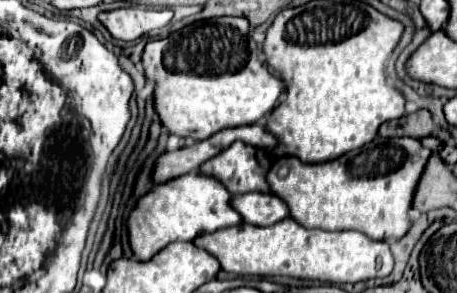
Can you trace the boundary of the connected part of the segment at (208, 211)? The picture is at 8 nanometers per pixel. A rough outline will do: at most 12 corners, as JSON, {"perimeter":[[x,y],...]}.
{"perimeter":[[217,177],[153,187],[129,215],[149,261],[173,241],[243,223]]}

